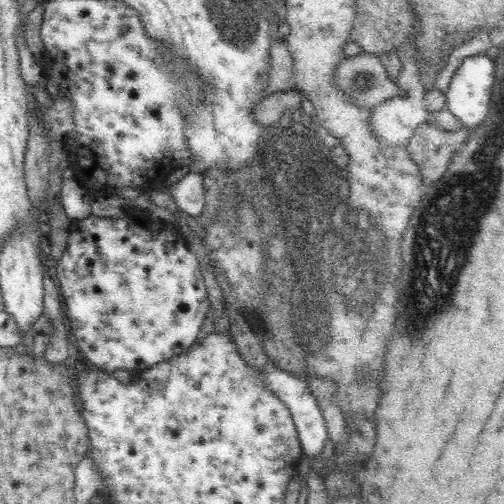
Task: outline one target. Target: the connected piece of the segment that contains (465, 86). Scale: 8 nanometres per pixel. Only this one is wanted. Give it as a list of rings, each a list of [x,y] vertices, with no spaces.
[[[485,53],[468,56],[451,78],[449,87],[445,91],[444,106],[460,121],[461,127],[474,130],[488,115],[493,84],[494,61]]]

